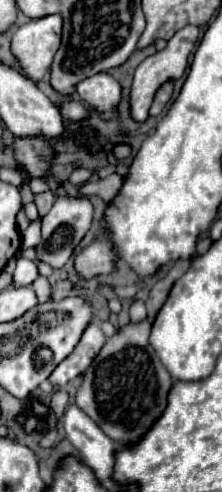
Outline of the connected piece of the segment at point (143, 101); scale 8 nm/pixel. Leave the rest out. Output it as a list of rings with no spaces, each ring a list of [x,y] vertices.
[[[185,26],[181,28],[169,42],[167,42],[167,48],[145,58],[139,68],[135,70],[135,78],[133,78],[133,86],[131,86],[131,94],[129,94],[129,108],[131,108],[131,118],[135,122],[145,122],[147,116],[149,116],[149,106],[153,102],[153,94],[157,92],[157,88],[167,82],[167,80],[177,80],[183,76],[185,68],[187,68],[187,60],[189,60],[189,54],[193,52],[195,44],[197,44],[197,38],[199,38],[199,28],[197,26]]]

